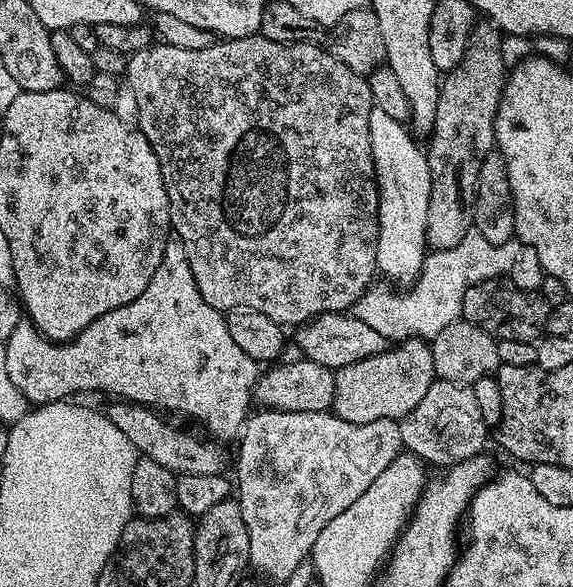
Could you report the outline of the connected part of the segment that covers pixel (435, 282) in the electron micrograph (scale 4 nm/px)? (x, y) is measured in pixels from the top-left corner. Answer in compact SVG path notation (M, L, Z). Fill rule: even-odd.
M472 229L456 248L447 250L430 250L422 265L422 272L414 280L413 286L405 291L403 298L393 298L384 287L379 284L371 285L365 294L358 297L352 307L354 317L364 320L371 328L376 328L380 336L389 338L391 343L397 344L408 338L432 340L448 324L462 318L464 292L476 284L489 278L500 278L509 275L512 264L520 252L522 243L517 237L512 237L504 244L497 246L484 240L480 232Z

